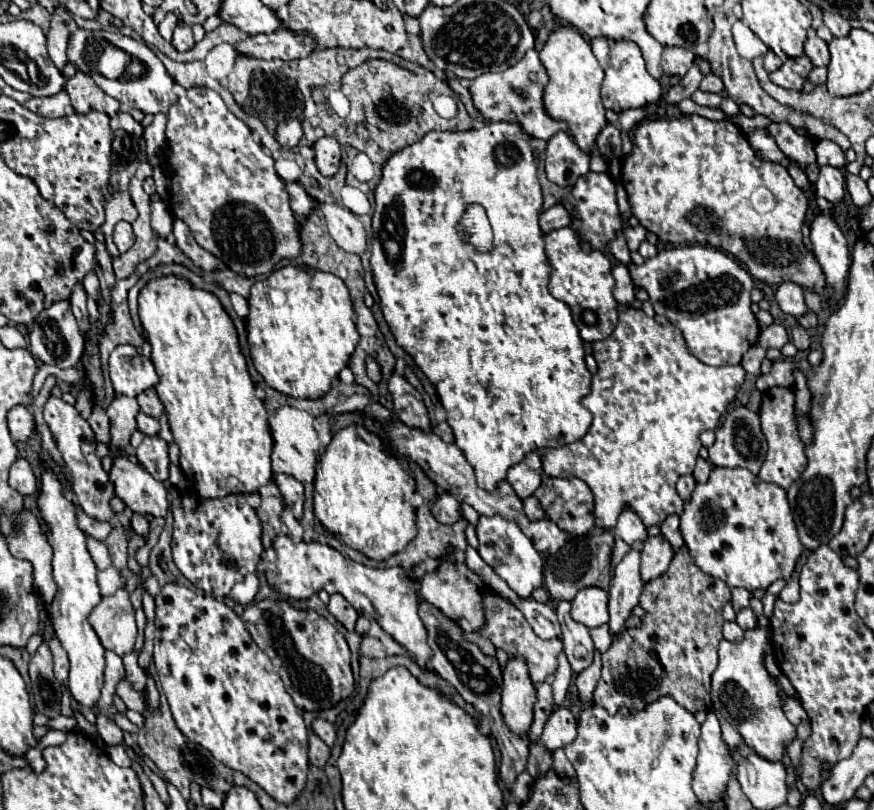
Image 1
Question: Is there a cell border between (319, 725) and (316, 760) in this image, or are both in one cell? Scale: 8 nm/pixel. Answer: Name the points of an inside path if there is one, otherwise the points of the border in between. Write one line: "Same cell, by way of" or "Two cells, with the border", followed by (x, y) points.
Two cells, with the border (311, 731), (314, 732), (316, 736), (319, 736), (326, 743), (326, 746), (329, 746), (331, 748)

